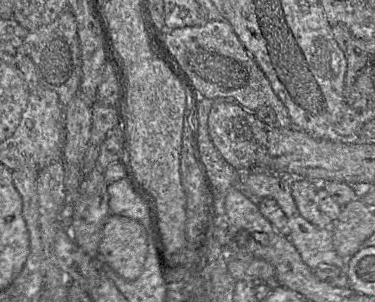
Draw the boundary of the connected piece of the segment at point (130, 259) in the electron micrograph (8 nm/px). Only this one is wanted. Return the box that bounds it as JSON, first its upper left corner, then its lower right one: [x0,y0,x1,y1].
[98,214,148,280]

